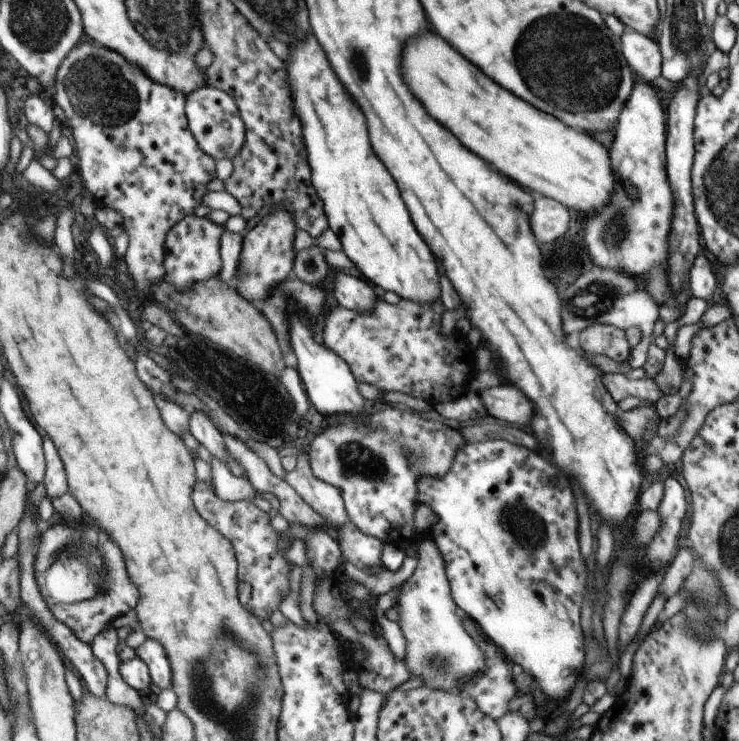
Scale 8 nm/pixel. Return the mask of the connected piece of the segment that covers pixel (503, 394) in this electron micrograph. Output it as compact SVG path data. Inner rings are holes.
M495 386L477 392L489 417L507 424L525 424L531 416L531 402L513 386Z

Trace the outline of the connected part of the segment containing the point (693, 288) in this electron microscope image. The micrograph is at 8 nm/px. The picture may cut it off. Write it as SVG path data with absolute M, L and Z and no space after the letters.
M704 251L693 258L688 270L687 286L693 298L709 302L717 286L712 259Z

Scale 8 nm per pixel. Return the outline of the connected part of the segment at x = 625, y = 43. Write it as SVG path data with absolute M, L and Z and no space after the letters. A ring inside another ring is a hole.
M624 30L619 36L623 58L630 70L651 82L660 75L661 55L656 41L632 30Z

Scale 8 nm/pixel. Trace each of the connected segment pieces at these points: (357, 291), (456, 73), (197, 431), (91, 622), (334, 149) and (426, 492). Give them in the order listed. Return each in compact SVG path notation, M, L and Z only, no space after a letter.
M342 271L335 272L331 294L333 294L335 302L346 307L347 310L357 312L357 314L369 312L377 300L376 292L371 289L371 286Z
M427 34L427 38L415 38L407 46L403 74L407 74L411 90L423 98L423 106L447 130L455 130L479 158L491 162L495 170L509 174L519 186L555 198L555 202L579 214L593 214L611 200L615 177L606 147L584 131L561 124L553 116L499 88L439 36Z
M188 409L189 424L188 432L197 440L210 456L217 458L221 464L225 465L224 442L218 428L213 424L210 418L199 409Z
M64 523L44 531L33 568L40 578L49 610L73 629L77 638L89 644L105 632L115 618L136 608L140 601L139 590L125 568L121 548L109 532L95 526L81 526L81 530L77 530Z
M313 36L307 38L303 46L291 48L287 66L291 66L291 86L295 86L295 102L299 102L299 114L303 114L303 126L307 126L307 150L311 150L315 190L323 194L323 206L327 206L327 222L331 222L331 230L337 234L341 250L349 260L355 262L355 268L360 274L381 290L391 291L401 299L411 300L415 304L434 303L439 298L437 264L431 258L425 242L415 232L393 178L371 152L361 112L337 82Z
M503 439L462 444L443 478L419 476L419 504L424 504L437 516L437 522L431 524L427 531L443 558L443 566L445 566L446 576L450 581L453 598L459 608L478 623L485 636L500 649L500 652L511 664L515 663L517 666L521 666L523 673L531 676L532 683L541 690L544 698L551 702L557 702L559 707L563 705L570 694L571 686L576 683L577 674L575 672L583 665L583 656L585 656L581 628L579 628L579 608L583 604L587 570L585 570L585 562L581 560L579 548L577 548L577 534L575 534L577 520L573 514L573 494L571 494L567 480L563 480L563 474L559 472L559 468L555 470L553 464L545 462L531 450L527 450L523 446L509 444L509 441Z

